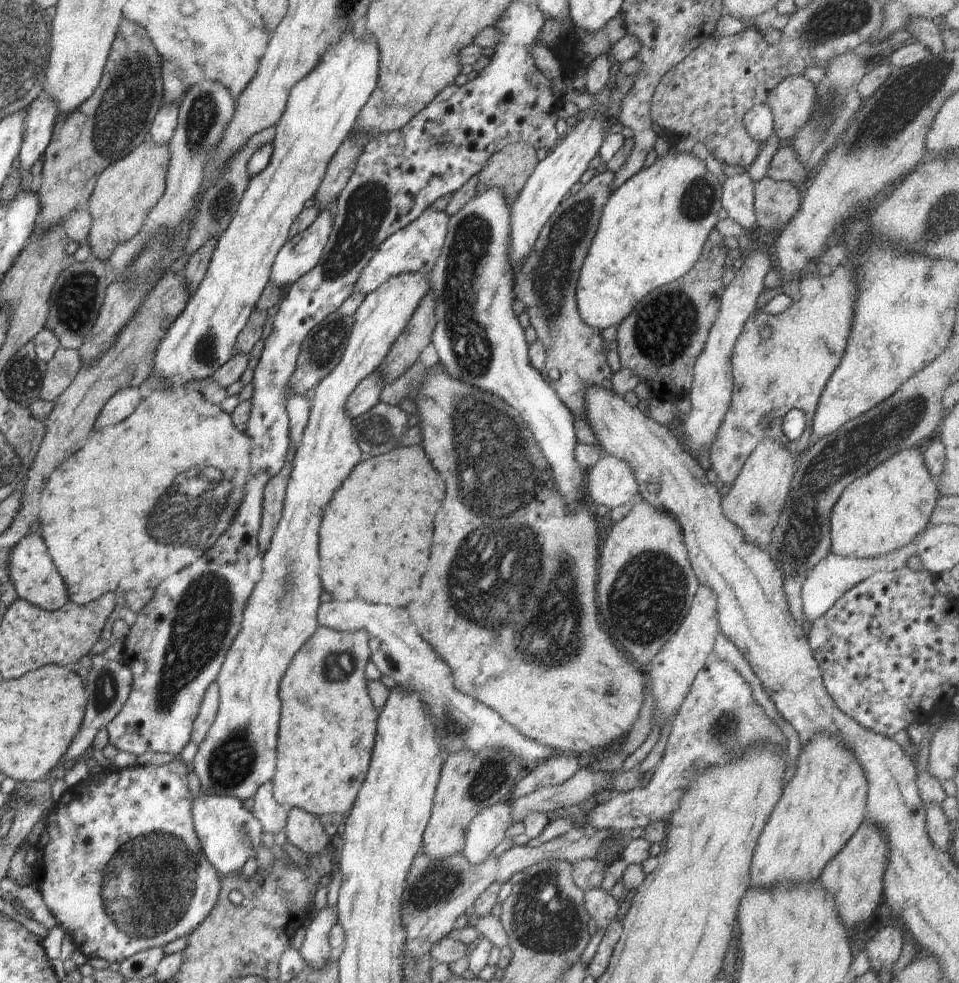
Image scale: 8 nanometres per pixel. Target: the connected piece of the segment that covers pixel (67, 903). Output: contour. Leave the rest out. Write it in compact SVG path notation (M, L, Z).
M180 758L164 765L138 765L124 767L117 771L103 768L101 772L89 774L87 778L67 788L61 797L51 803L50 818L46 821L46 828L41 834L37 846L36 856L32 861L33 874L31 884L42 895L47 907L52 911L54 918L64 929L64 934L69 934L78 948L88 958L104 958L109 963L122 962L133 954L164 947L168 942L189 935L206 916L210 914L219 897L221 880L219 872L210 864L202 852L198 835L193 825L191 804L192 794L188 789L189 765Z

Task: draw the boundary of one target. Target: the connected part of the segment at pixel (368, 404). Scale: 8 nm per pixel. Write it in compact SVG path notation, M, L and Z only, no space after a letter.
M377 370L371 373L356 385L346 401L345 412L352 419L360 415L366 415L372 407L380 402L380 393L384 386L386 386L386 383Z

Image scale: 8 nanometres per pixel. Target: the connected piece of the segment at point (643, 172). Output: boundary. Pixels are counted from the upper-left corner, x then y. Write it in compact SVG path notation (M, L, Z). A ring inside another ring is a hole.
M673 145L670 150L659 156L656 161L647 168L641 168L636 174L633 174L624 184L618 188L608 197L608 200L603 206L598 226L593 236L590 248L588 249L586 258L582 263L576 289L576 302L580 318L587 322L592 328L600 329L601 331L608 326L621 324L626 316L630 316L630 312L634 307L644 300L645 296L653 291L656 286L665 285L666 282L675 281L682 278L690 269L698 262L700 258L704 243L708 238L710 232L716 227L719 219L724 215L723 206L721 203L722 183L719 176L711 173L706 169L703 160L696 156L692 156L689 150L683 149L678 145Z

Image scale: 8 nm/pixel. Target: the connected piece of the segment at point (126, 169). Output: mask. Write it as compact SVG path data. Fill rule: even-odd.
M149 139L99 174L86 204L91 216L91 229L87 238L92 247L91 258L105 262L117 244L125 243L139 233L147 219L146 215L164 194L170 157L168 143L158 144Z

